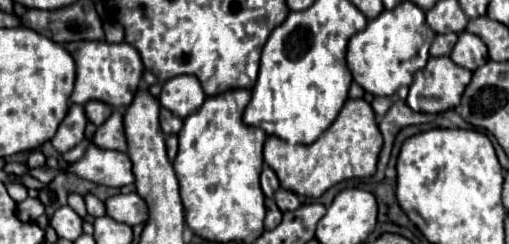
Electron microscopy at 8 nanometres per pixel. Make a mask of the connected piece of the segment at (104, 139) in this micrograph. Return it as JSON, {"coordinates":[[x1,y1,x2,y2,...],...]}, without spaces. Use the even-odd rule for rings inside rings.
{"coordinates":[[118,109,112,111,112,115,98,127,94,135,94,143,102,149,116,149,126,151,126,135,124,135,124,123,122,113]]}

